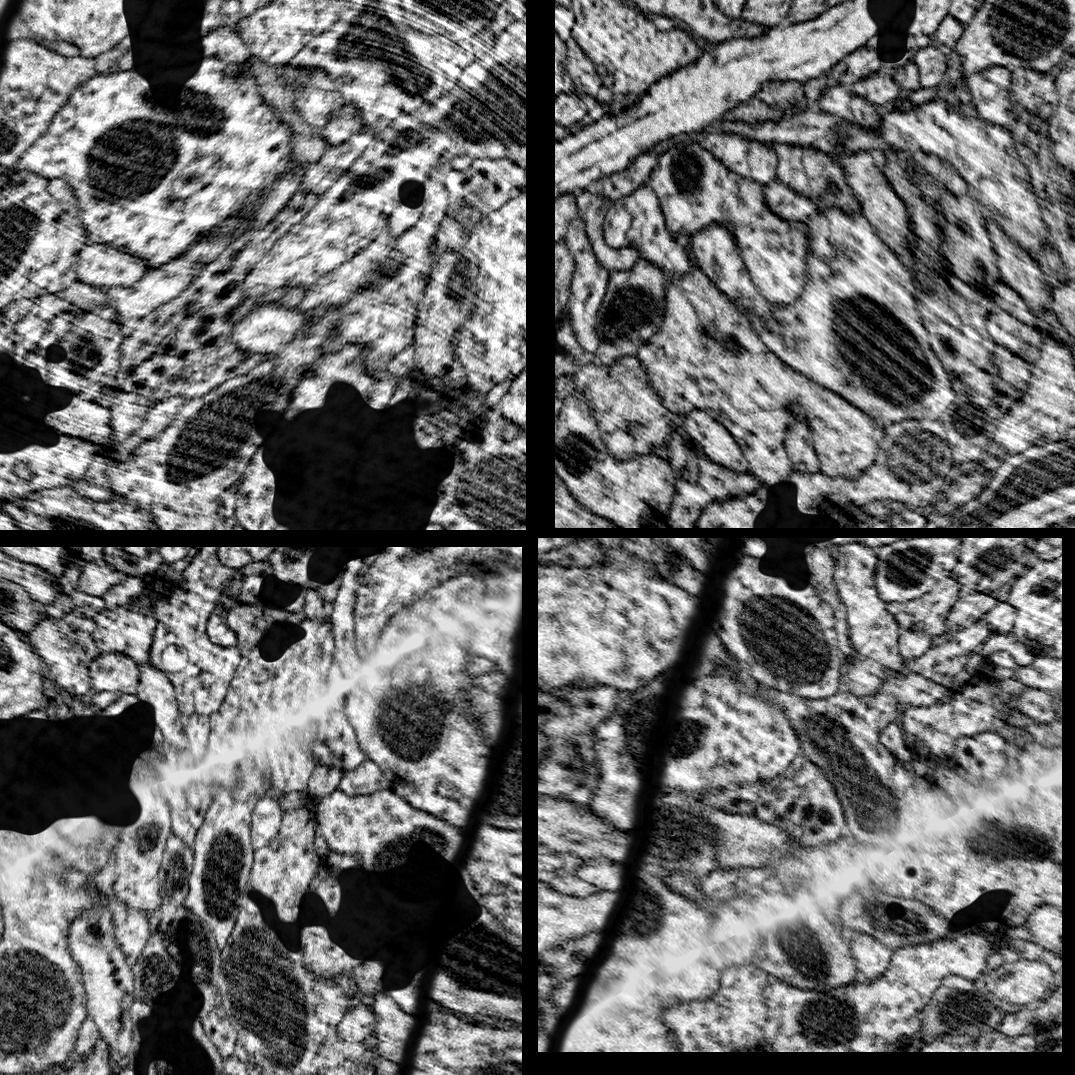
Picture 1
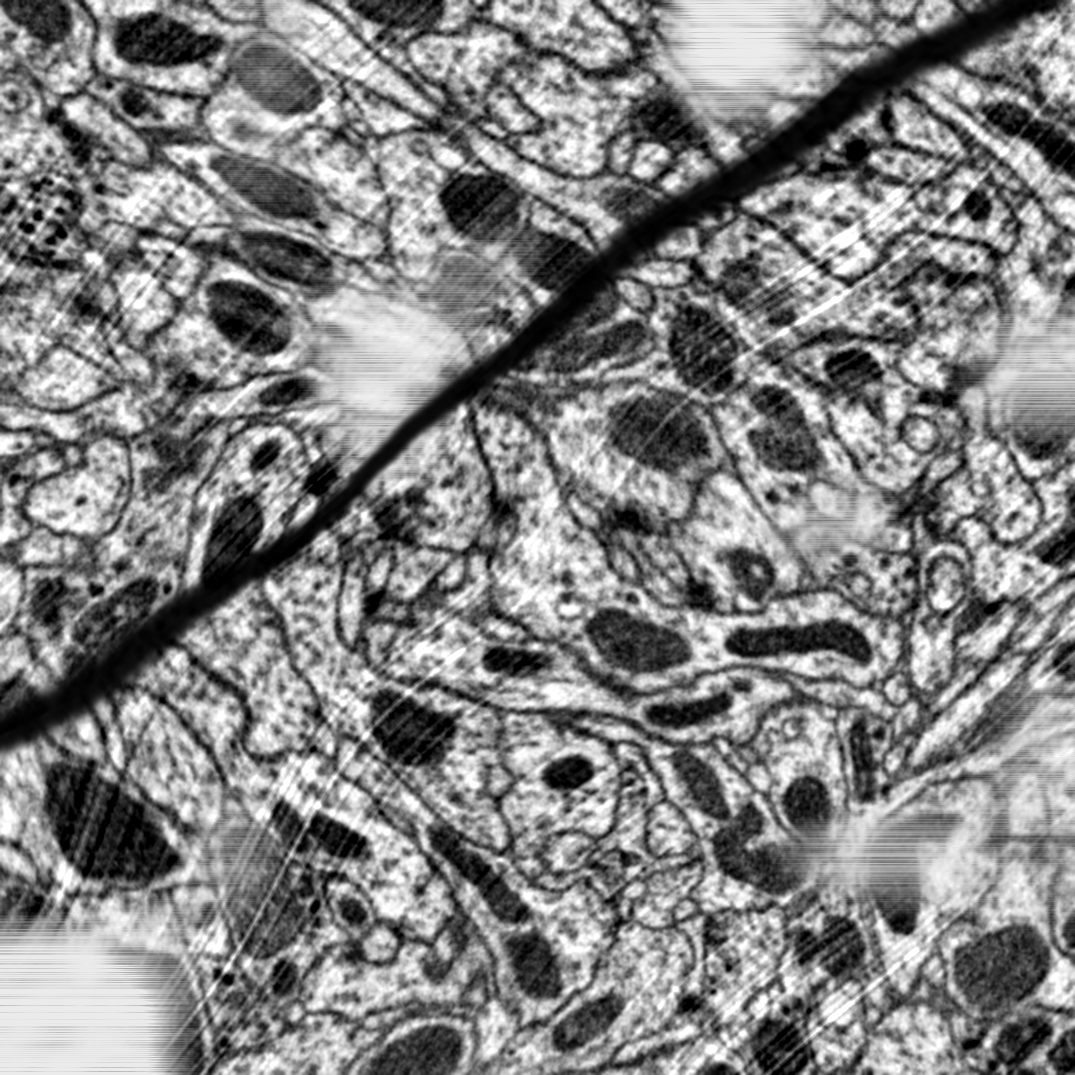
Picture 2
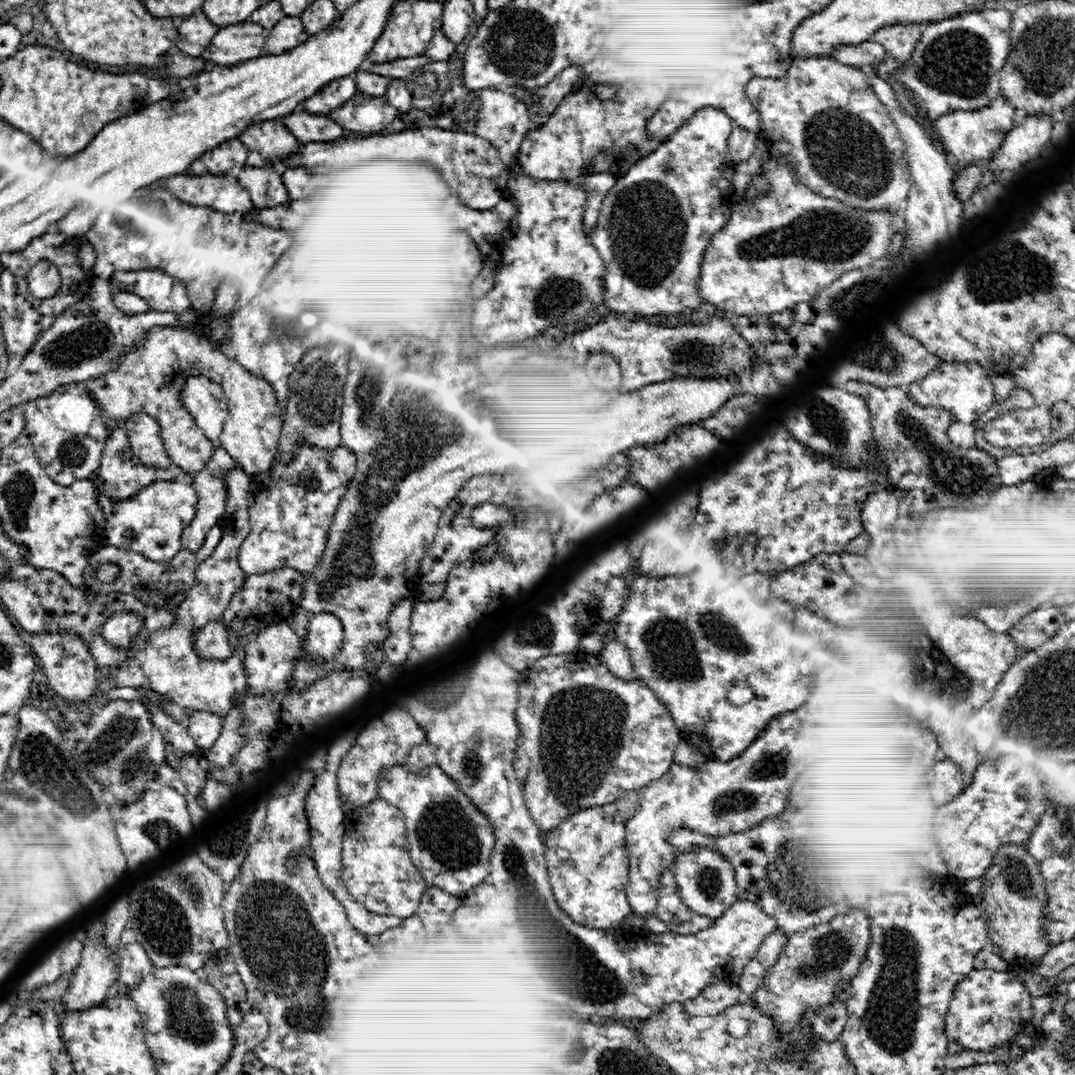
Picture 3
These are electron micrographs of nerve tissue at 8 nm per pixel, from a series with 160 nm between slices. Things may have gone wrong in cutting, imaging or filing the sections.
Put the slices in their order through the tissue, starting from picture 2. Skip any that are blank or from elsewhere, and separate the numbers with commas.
2, 3, 1

